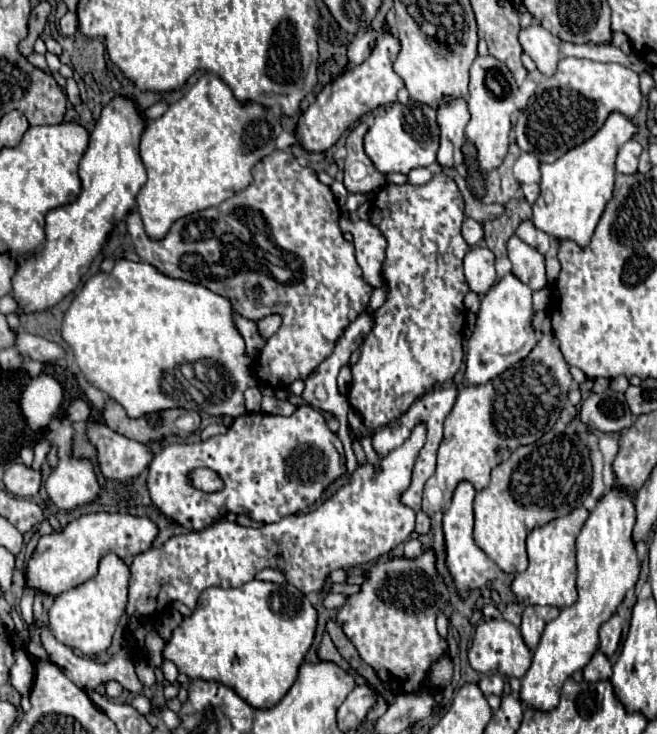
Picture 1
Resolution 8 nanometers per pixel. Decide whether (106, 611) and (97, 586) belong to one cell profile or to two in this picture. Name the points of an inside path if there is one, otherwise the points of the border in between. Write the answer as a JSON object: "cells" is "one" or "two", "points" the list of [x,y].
{"cells":"one","points":[[104,610]]}

